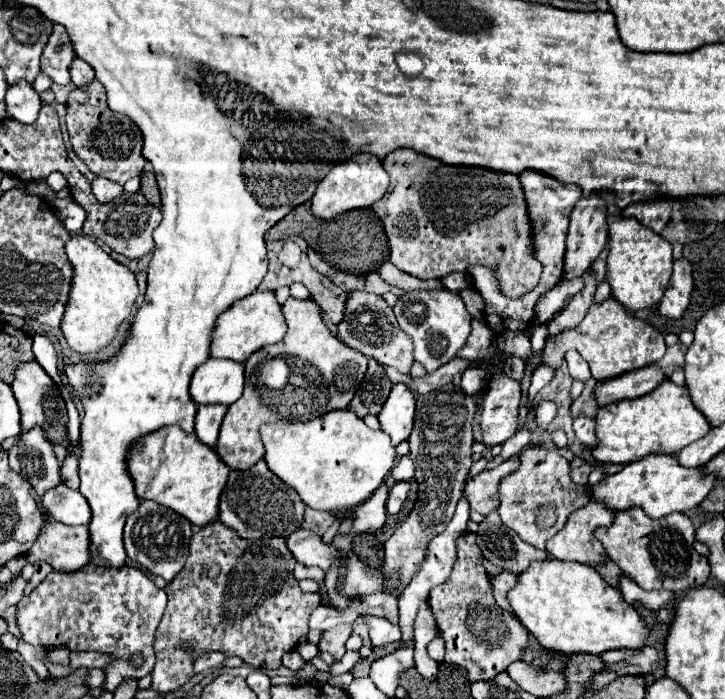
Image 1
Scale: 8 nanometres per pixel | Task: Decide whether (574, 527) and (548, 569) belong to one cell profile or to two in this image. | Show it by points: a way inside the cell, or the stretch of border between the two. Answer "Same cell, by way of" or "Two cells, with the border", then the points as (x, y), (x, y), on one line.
Two cells, with the border (549, 558), (554, 558), (563, 562), (573, 561), (592, 565)

